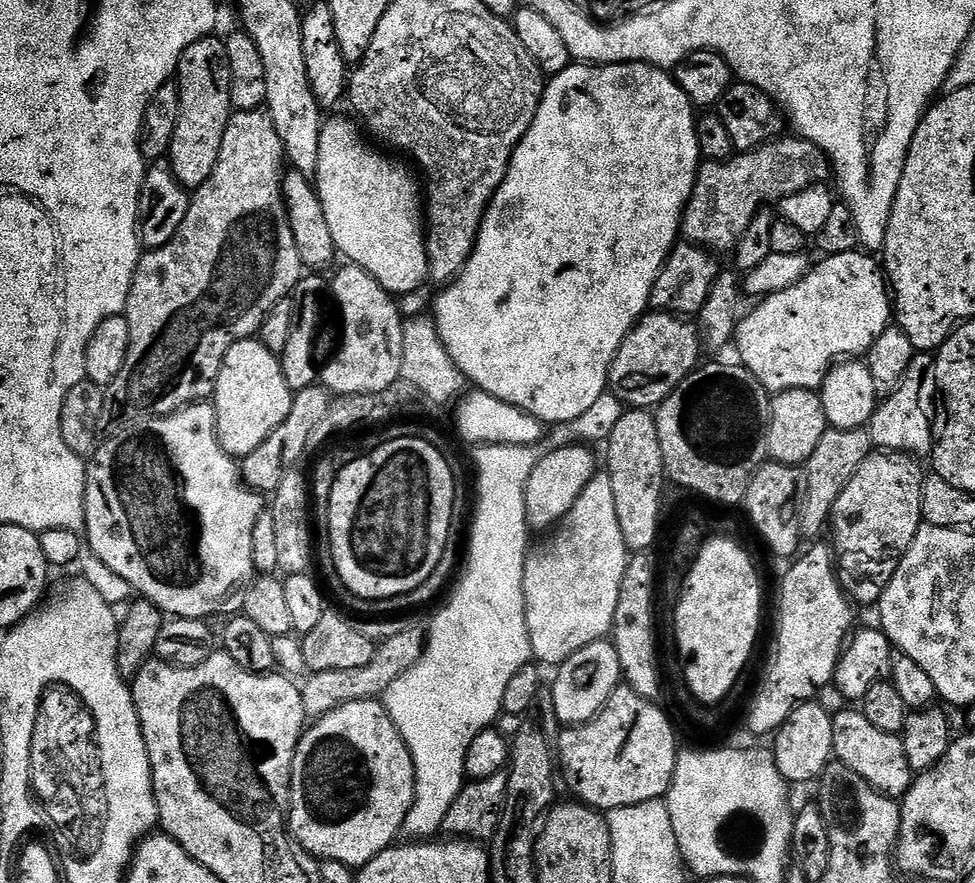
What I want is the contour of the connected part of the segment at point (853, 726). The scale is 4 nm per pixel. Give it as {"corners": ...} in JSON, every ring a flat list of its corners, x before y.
{"corners":[[845,710,832,717,834,726,834,746,832,747,835,759,841,764,850,766,858,778,864,778,874,786,883,796,902,798,910,790,914,773,906,758,904,742,900,736,886,734,886,730,877,730,870,723,870,718,864,716,863,711]]}

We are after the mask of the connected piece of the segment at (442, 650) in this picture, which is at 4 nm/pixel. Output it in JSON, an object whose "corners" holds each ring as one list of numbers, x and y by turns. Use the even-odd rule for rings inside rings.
{"corners":[[605,394,601,396,598,402,596,402,590,410,585,412,585,414,580,415,577,419,572,420,570,423,553,425,545,433,543,440,541,440,539,444,531,444,530,446,498,446,497,444,486,444,475,449,476,472,480,475,480,481,477,482,476,488,480,491,480,501,476,504,476,517,472,520,472,541,468,544,468,569,465,570,464,577,461,578,460,585,456,588,456,593,449,598,448,605,433,618,432,625,430,625,429,628,426,628,424,653,421,654,419,662,414,666,410,666,410,670,406,670,406,674,399,676,398,679,384,691,382,697,384,709,390,714,394,726,402,734,402,738,406,742,406,746,414,758,414,770,416,771,416,800,412,803,410,814,406,814,406,822,402,829,405,837,432,838,443,829,446,814,450,811,450,806,454,806,454,798,458,798,458,794,462,791,466,783,464,767,466,766,466,750,470,750,470,742,474,742,474,738,478,738,478,734,484,731,484,729,491,728,497,723,495,721,496,715,501,715,504,707,506,686,510,683,510,678,514,678,514,674,518,674,518,670,522,670,522,666,526,666,533,659,532,643,530,642,528,627,526,626,526,606,524,605,524,564,528,560,528,553,530,551,530,543,528,544,530,529,528,527,528,511,526,510,526,486,528,485,528,479,534,470,534,466,538,466,538,462,541,458,547,456,549,452,569,448,575,442,582,441,586,444,591,444,590,442,606,442,623,411,623,407,614,396]]}

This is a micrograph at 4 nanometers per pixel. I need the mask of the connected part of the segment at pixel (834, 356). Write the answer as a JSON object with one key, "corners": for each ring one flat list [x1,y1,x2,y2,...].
{"corners":[[864,250,825,255,821,264,813,263,806,275,790,290,782,290,773,296,763,297,752,313,739,317,734,348,740,351,739,363,770,394,786,390,816,390,841,358,860,358,870,346,890,327,894,320,894,300,881,261]]}

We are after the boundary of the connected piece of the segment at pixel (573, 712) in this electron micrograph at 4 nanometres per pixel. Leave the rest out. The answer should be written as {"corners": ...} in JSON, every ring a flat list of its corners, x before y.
{"corners":[[607,639,590,643,576,651,559,665,557,672,550,695,559,723,564,726,579,726,592,720,604,708,623,677,615,645]]}

